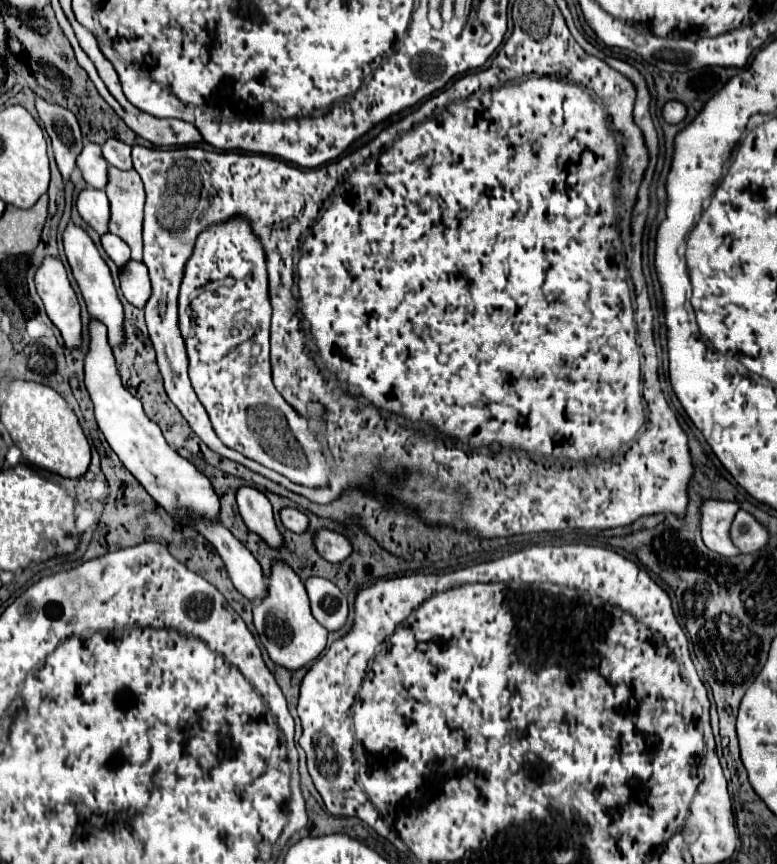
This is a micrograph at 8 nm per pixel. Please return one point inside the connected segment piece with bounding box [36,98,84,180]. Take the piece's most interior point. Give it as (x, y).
(62, 127)

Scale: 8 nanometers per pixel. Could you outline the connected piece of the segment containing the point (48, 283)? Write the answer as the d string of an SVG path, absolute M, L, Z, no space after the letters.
M46 258L36 272L36 288L46 306L48 318L60 330L68 348L82 344L82 318L78 298L68 282L68 274L60 258Z

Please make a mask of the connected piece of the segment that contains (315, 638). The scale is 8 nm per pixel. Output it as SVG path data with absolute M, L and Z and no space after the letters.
M280 562L272 566L268 590L268 598L254 604L254 626L258 630L260 642L268 650L270 660L286 670L298 670L318 658L318 654L326 648L328 630L324 630L312 616L304 584L294 574L294 570L290 570L290 566Z

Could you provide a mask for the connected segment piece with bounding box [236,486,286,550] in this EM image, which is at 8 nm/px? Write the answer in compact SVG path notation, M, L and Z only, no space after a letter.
M250 486L240 488L236 498L238 498L238 508L240 508L240 516L244 524L252 532L256 532L270 548L274 550L284 548L286 540L276 526L272 504L268 502L268 498Z

